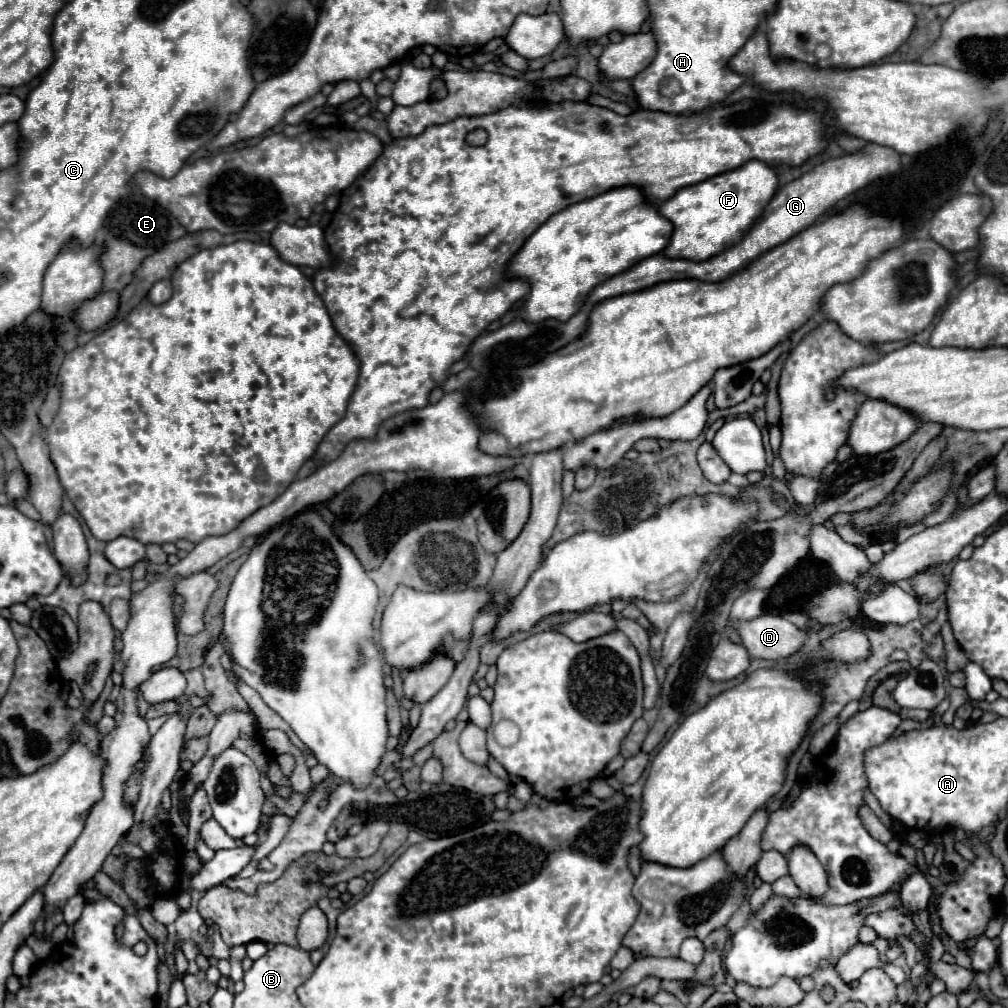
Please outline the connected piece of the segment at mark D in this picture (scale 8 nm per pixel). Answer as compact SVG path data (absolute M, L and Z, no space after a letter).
M758 616L752 622L740 622L736 626L736 632L740 634L746 650L750 652L750 656L754 658L764 658L764 660L784 660L790 658L792 654L796 654L798 650L802 650L808 634L800 628L796 628L792 622L780 618L780 616Z

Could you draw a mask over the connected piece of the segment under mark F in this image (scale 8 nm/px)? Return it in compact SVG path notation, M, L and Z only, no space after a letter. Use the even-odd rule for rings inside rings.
M750 160L736 170L718 174L700 184L680 188L658 208L658 212L674 224L674 232L662 254L674 260L686 258L702 262L730 248L762 214L764 206L776 192L776 184L778 178L774 168L760 160Z

